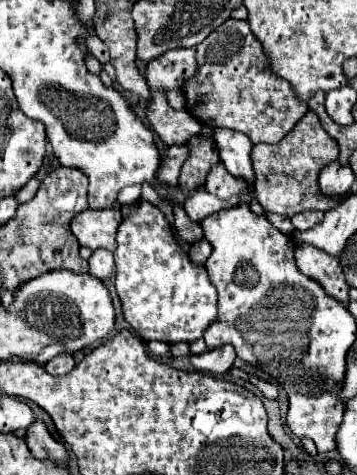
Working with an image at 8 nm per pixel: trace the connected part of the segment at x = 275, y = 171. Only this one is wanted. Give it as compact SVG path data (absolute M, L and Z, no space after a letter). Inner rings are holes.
M307 111L301 121L277 143L277 145L265 145L259 143L253 147L253 169L255 169L255 195L257 201L265 211L279 213L285 217L293 217L307 209L319 209L327 211L333 205L339 203L339 199L325 199L317 187L317 175L319 171L335 161L339 155L339 147L333 137L329 137L315 111Z

